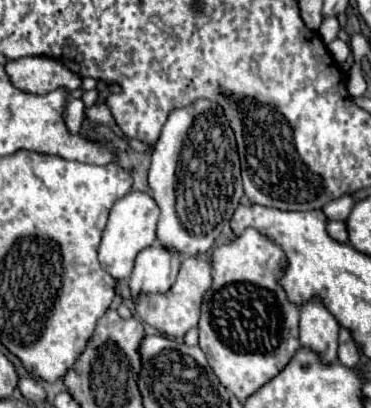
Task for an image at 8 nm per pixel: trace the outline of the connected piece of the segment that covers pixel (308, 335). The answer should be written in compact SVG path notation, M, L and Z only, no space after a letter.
M313 299L301 305L299 341L303 347L315 351L321 363L337 361L337 335L339 335L339 323L323 307L321 301Z

